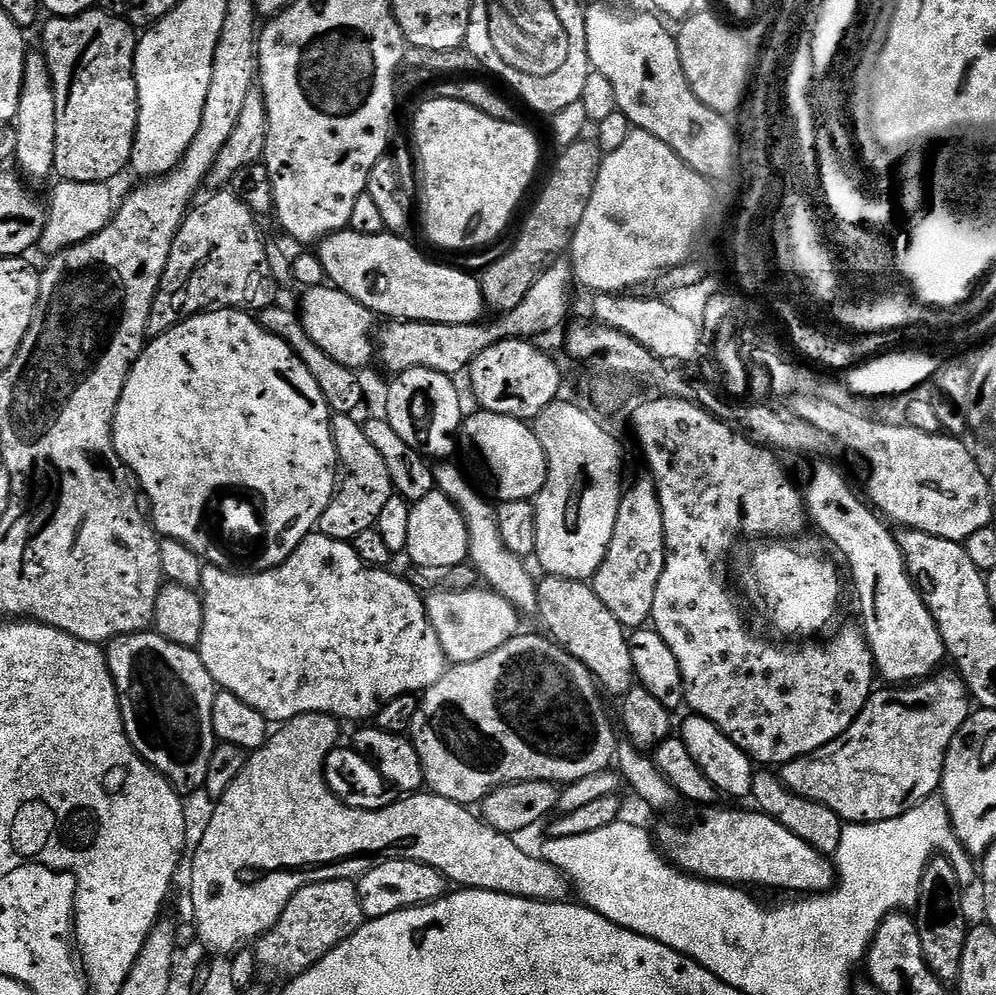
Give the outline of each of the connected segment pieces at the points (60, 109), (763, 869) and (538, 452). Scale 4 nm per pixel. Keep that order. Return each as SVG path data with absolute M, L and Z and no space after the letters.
M93 10L77 16L52 16L45 19L42 51L48 59L50 78L56 103L56 133L54 134L54 172L60 180L108 184L123 168L132 163L134 138L138 126L138 86L136 85L135 32L120 14L108 10Z
M704 806L685 824L664 820L654 828L654 839L660 855L669 864L709 882L748 886L761 884L764 888L781 888L792 894L827 892L836 882L833 861L814 846L802 842L798 834L790 834L786 826L759 810L743 812L740 808Z
M476 410L472 417L465 419L462 432L472 439L474 447L480 451L501 501L532 500L539 496L548 477L548 459L542 442L538 442L536 429L531 423L510 418L506 414L494 414Z

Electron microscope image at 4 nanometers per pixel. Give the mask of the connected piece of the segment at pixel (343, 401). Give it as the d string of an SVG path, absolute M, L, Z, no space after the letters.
M274 302L268 308L259 309L258 319L262 330L282 338L282 342L286 342L286 346L290 346L290 350L294 350L297 358L304 363L306 370L314 374L314 382L318 382L318 390L322 390L329 409L333 413L359 413L360 403L364 400L364 384L356 377L359 376L357 369L342 366L342 362L336 362L334 358L330 358L330 354L326 354L326 350L322 350L322 346L317 346L314 338L306 334L299 315L293 309L291 312L288 308L279 308L279 303Z

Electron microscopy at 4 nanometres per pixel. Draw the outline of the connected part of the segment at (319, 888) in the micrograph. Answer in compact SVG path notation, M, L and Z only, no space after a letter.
M332 879L307 884L295 892L286 904L282 917L266 934L254 942L257 965L283 978L300 976L326 954L354 934L366 922L357 883L351 879Z

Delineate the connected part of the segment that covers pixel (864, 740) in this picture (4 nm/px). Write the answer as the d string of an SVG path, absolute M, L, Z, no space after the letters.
M937 671L927 678L919 682L909 683L907 686L884 686L881 692L880 689L873 691L872 695L868 697L866 706L858 714L858 718L854 718L852 725L841 736L834 738L834 742L826 742L826 746L814 750L810 755L794 758L790 763L783 765L778 772L780 781L790 790L794 790L794 794L798 794L802 798L810 798L822 806L830 806L830 810L834 810L834 814L838 814L841 820L849 824L886 822L886 818L898 818L902 814L906 814L906 810L921 804L928 796L937 795L944 778L944 763L946 762L946 754L948 753L950 742L954 738L954 734L958 734L958 730L965 724L970 715L968 685L964 683L963 679L955 671L944 671Z

